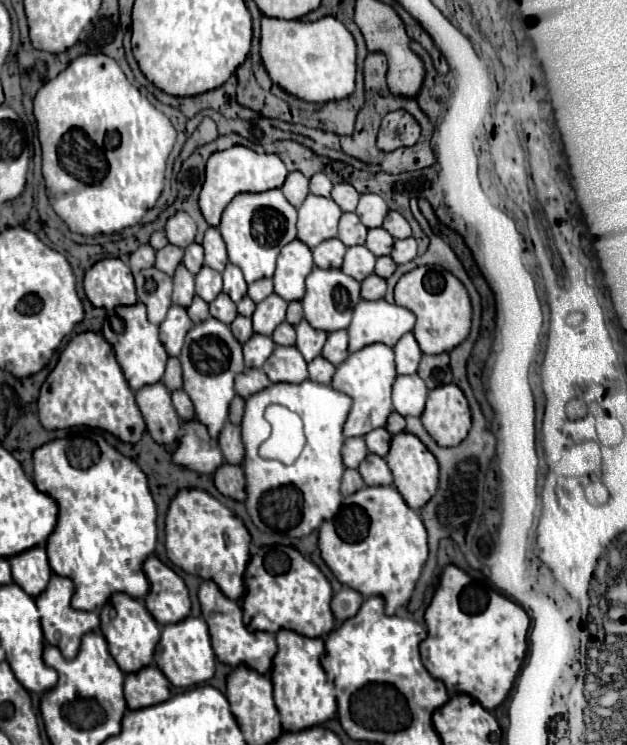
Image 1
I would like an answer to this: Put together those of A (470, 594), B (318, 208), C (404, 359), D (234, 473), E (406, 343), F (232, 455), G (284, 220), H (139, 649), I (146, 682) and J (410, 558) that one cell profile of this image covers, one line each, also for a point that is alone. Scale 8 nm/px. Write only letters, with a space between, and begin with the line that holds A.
A
B
C E
D
F
G
H
I
J

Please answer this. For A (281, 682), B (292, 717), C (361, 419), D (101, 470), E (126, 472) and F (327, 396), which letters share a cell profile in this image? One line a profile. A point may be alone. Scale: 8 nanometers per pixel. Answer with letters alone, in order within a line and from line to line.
A B
C
D E
F

